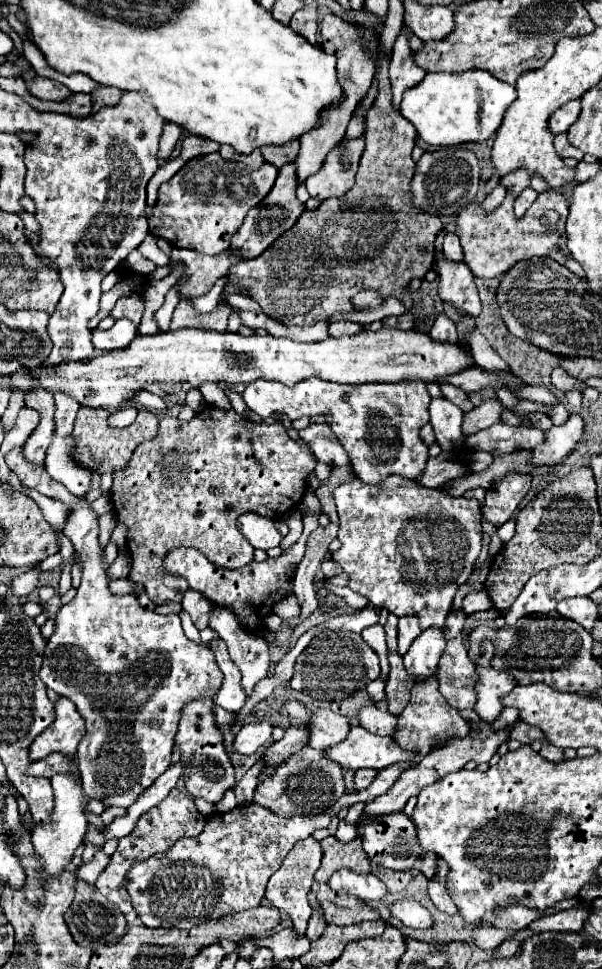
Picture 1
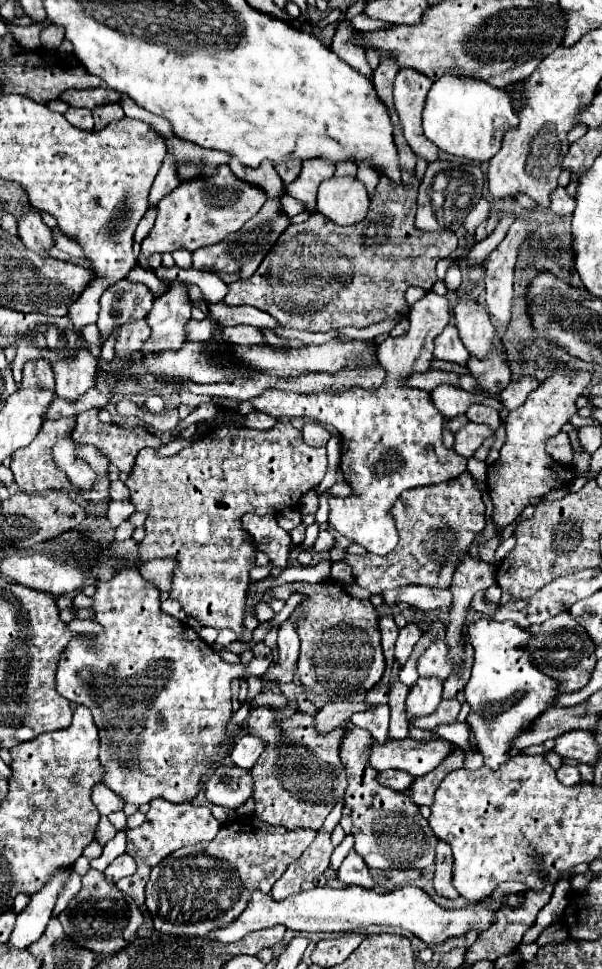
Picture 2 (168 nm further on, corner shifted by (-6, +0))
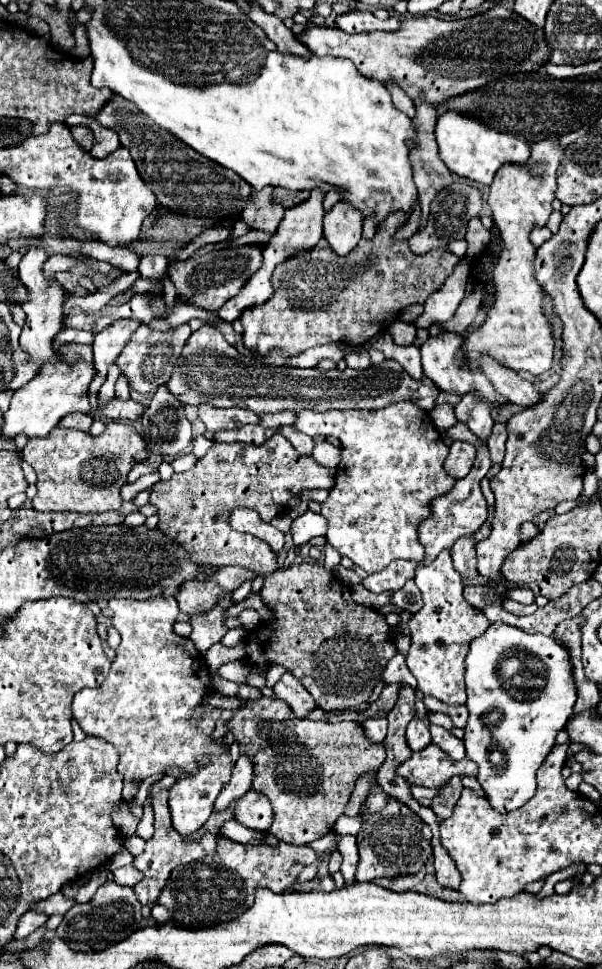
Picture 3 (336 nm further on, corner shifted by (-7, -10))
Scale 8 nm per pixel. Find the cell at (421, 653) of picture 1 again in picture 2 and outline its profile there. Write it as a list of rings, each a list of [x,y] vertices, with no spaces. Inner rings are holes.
[[[420,677],[418,683],[410,689],[406,699],[406,715],[410,719],[418,719],[430,715],[438,709],[442,701],[442,683],[434,677]]]

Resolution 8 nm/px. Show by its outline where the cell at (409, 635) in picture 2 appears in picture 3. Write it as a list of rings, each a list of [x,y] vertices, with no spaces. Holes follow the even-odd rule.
[[[395,653],[395,657],[387,663],[387,667],[383,671],[383,681],[385,683],[407,683],[413,689],[417,687],[416,678],[407,669],[407,655]]]

